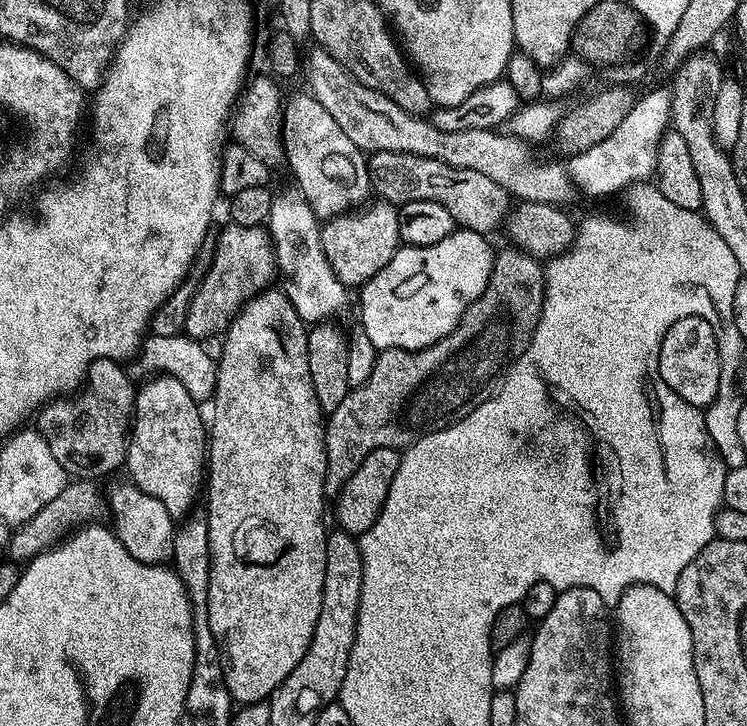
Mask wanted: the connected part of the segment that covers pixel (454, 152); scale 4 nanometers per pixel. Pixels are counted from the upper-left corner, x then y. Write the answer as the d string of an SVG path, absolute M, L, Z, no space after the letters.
M316 46L313 49L306 56L310 94L333 115L334 122L349 135L350 142L360 151L366 154L412 153L434 158L455 168L475 170L521 201L557 205L565 203L566 196L571 194L571 177L567 169L554 162L534 162L530 154L531 145L526 141L495 129L438 130L427 119L412 116L380 91L370 90L364 83L355 80L324 48Z

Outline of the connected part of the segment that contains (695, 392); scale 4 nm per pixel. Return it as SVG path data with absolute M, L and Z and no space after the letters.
M686 317L674 322L663 338L659 352L659 376L680 398L699 408L705 408L716 396L721 364L715 331L700 317Z

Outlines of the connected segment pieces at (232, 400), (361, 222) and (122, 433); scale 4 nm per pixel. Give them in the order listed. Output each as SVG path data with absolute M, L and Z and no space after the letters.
M265 290L244 305L239 316L228 325L223 337L224 349L218 353L217 386L213 391L210 407L210 423L207 425L206 496L208 492L208 533L210 534L210 590L208 591L208 617L210 630L220 646L224 661L224 681L237 705L258 704L267 701L290 670L302 662L302 654L314 638L314 626L318 626L318 614L322 610L322 590L326 578L326 546L328 532L324 528L324 483L326 482L326 442L324 426L326 413L321 410L314 394L314 382L310 382L308 365L308 328L306 321L289 304L283 291Z
M387 202L375 203L369 203L357 214L335 216L323 221L320 230L322 254L326 256L330 270L349 290L359 289L370 278L374 278L374 274L378 274L378 270L382 270L382 266L386 266L390 258L394 258L396 249L401 247L397 205Z
M96 360L88 367L86 383L78 395L44 405L35 417L34 428L46 438L50 454L58 458L58 466L69 477L99 481L100 476L125 467L135 406L134 381L127 371L117 361Z

